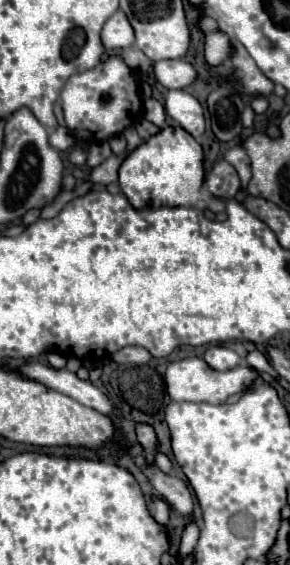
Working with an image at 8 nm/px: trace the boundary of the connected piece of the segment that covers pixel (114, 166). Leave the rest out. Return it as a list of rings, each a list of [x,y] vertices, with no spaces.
[[[110,156],[108,160],[104,160],[100,166],[96,166],[90,172],[90,180],[94,184],[112,184],[112,182],[116,182],[120,162],[122,162],[122,156]]]

